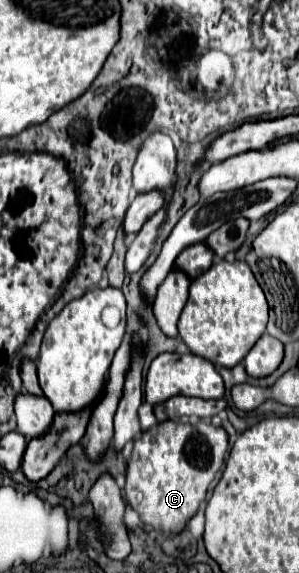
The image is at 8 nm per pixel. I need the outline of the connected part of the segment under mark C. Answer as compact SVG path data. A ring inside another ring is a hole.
M181 421L153 425L135 439L125 471L127 501L141 515L145 525L151 525L155 531L179 533L205 499L209 483L223 465L225 451L227 431L223 427L205 421L199 421L197 425Z

